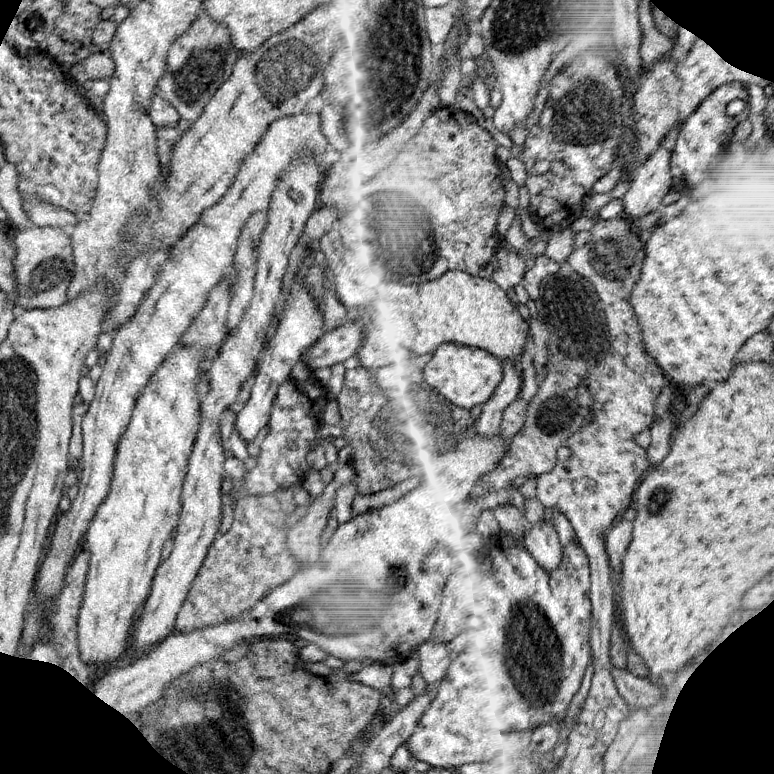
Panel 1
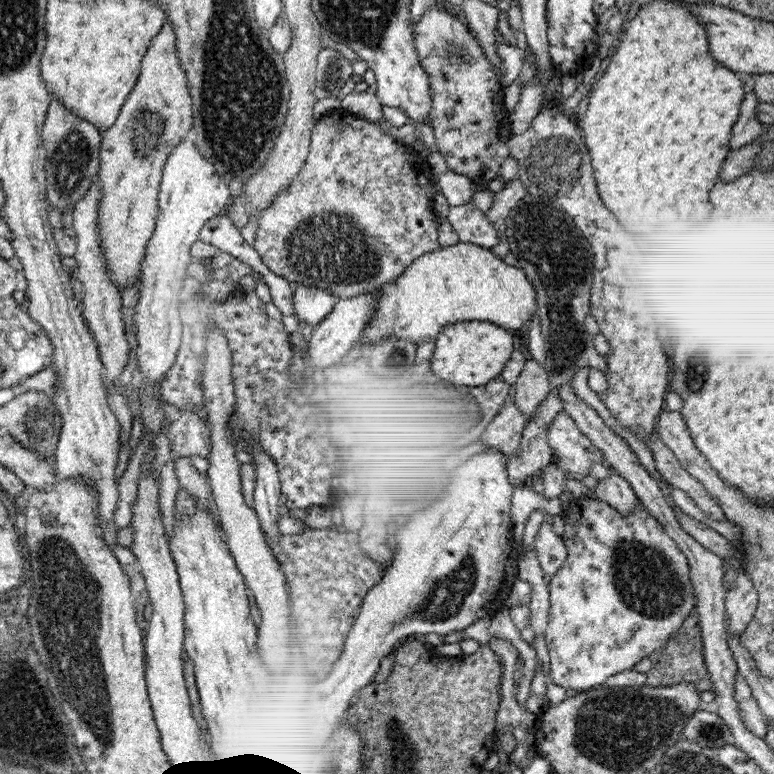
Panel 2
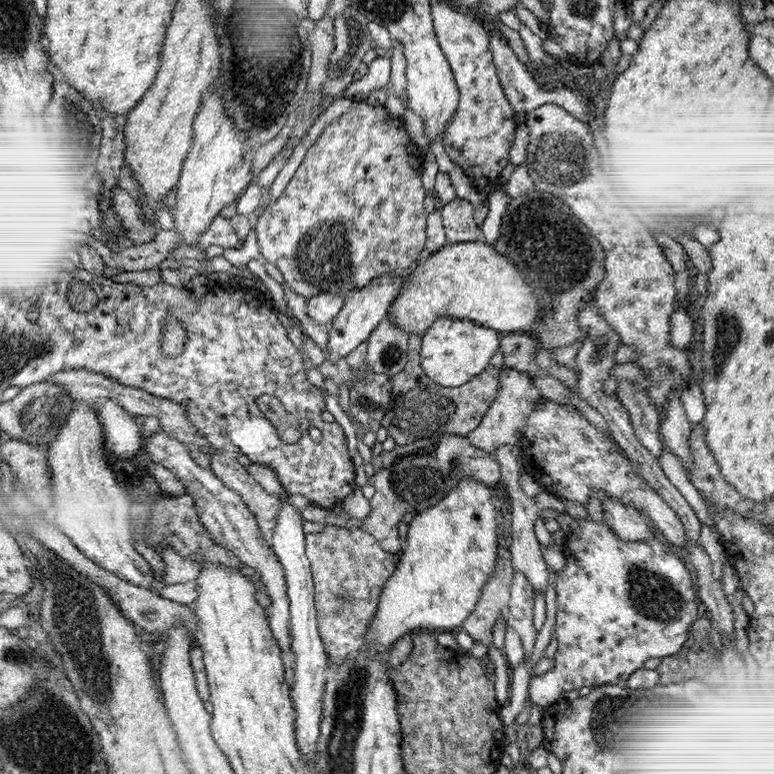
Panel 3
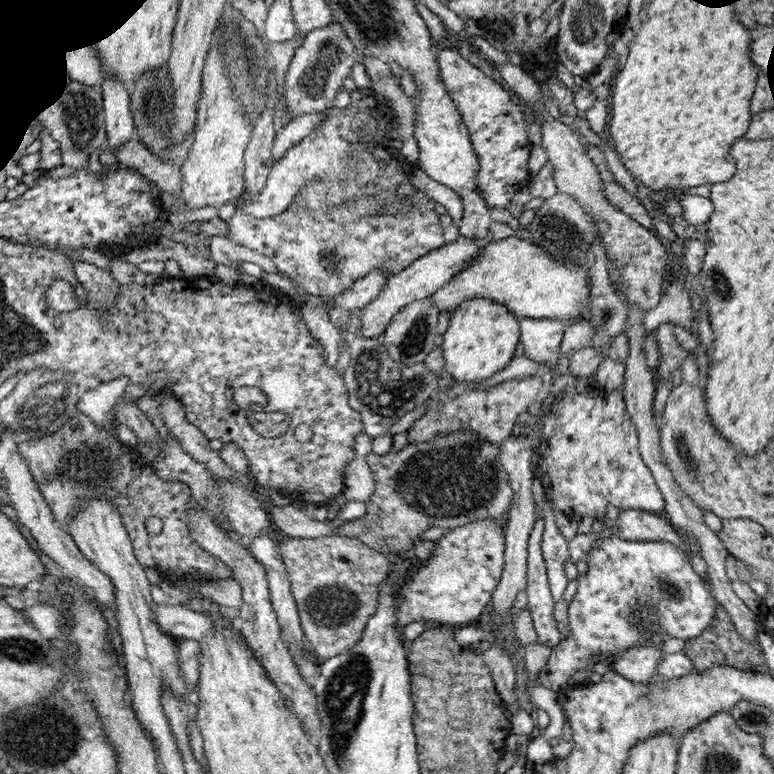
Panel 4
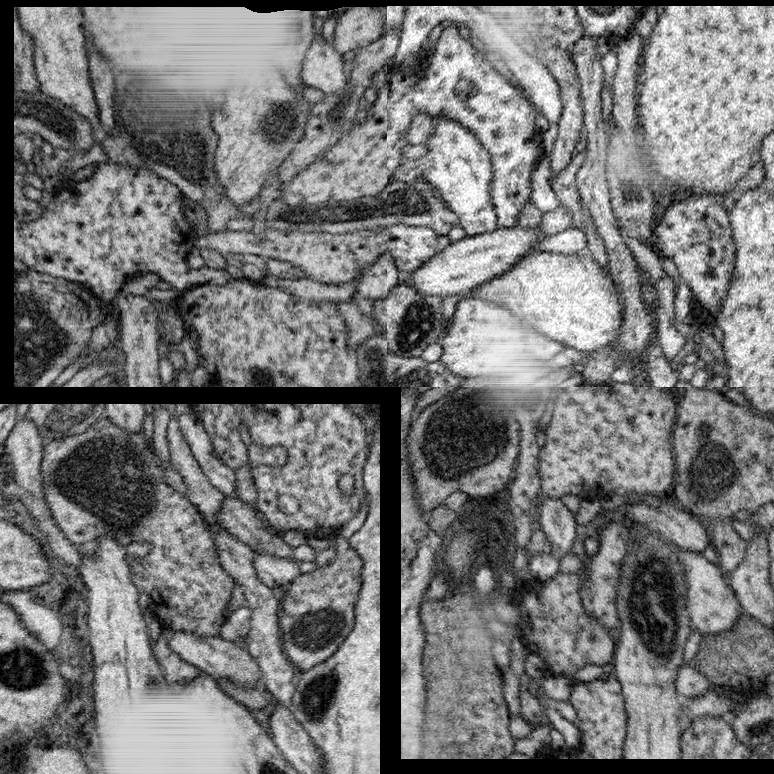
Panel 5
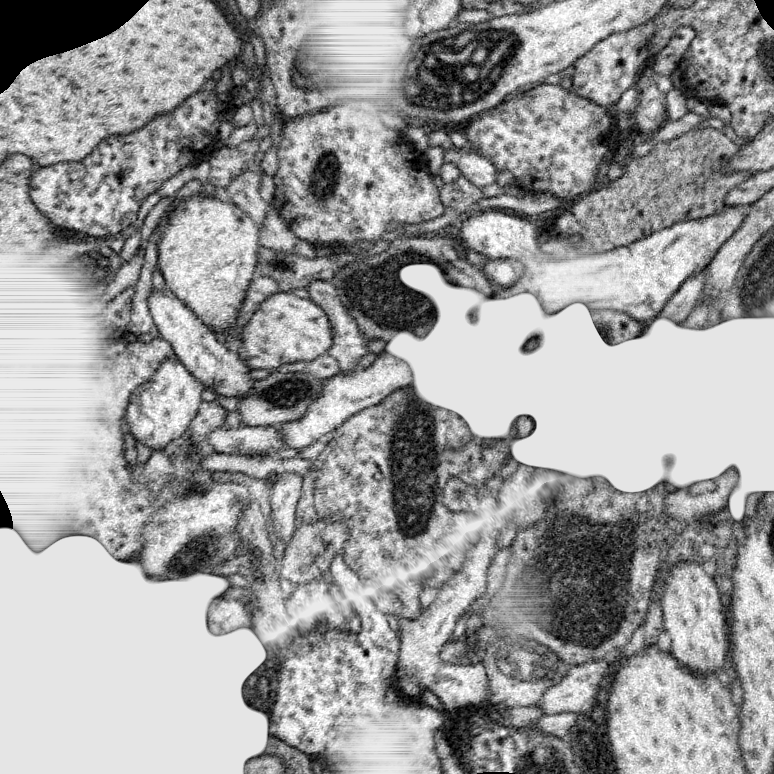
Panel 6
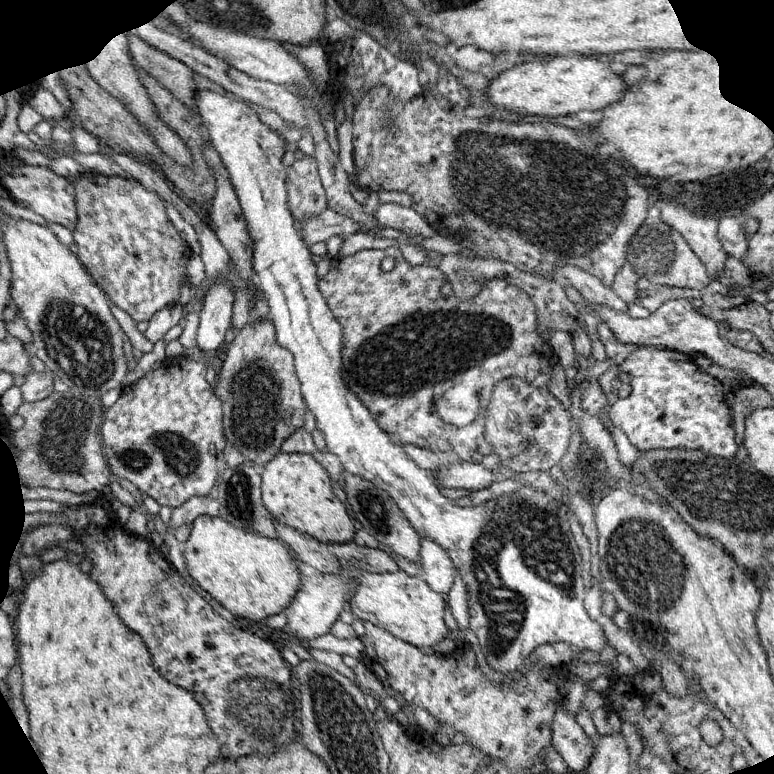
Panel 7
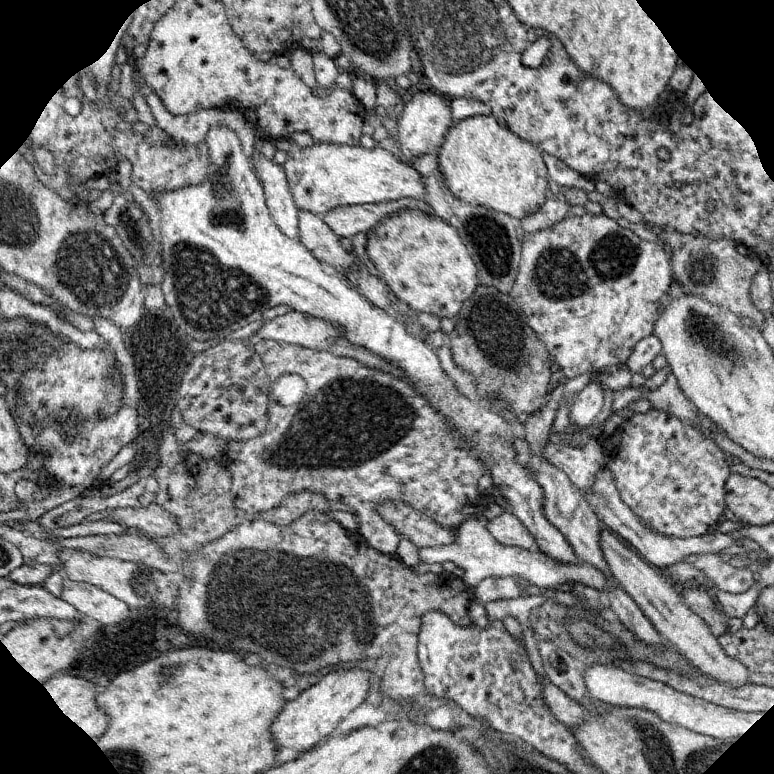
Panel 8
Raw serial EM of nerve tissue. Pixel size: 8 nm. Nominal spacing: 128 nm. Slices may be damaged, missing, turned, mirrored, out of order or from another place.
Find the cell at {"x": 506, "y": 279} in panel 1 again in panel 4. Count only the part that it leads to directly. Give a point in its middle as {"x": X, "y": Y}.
{"x": 383, "y": 22}

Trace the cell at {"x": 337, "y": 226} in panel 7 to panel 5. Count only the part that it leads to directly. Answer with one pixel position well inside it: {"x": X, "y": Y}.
{"x": 278, "y": 573}

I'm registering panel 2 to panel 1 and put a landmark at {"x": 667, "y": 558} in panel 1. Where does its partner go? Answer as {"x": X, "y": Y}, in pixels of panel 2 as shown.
{"x": 721, "y": 424}

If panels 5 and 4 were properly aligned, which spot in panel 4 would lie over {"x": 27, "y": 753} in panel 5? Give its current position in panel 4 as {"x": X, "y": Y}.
{"x": 65, "y": 740}

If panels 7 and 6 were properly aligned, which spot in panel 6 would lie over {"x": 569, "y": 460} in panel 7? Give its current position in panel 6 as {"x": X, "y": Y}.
{"x": 282, "y": 576}

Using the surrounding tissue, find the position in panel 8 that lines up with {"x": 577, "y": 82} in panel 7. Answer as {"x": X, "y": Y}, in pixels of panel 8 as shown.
{"x": 287, "y": 739}

